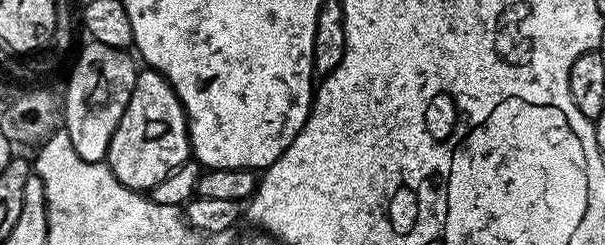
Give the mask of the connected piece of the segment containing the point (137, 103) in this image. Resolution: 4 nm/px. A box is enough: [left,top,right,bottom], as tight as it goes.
[105,68,191,191]

